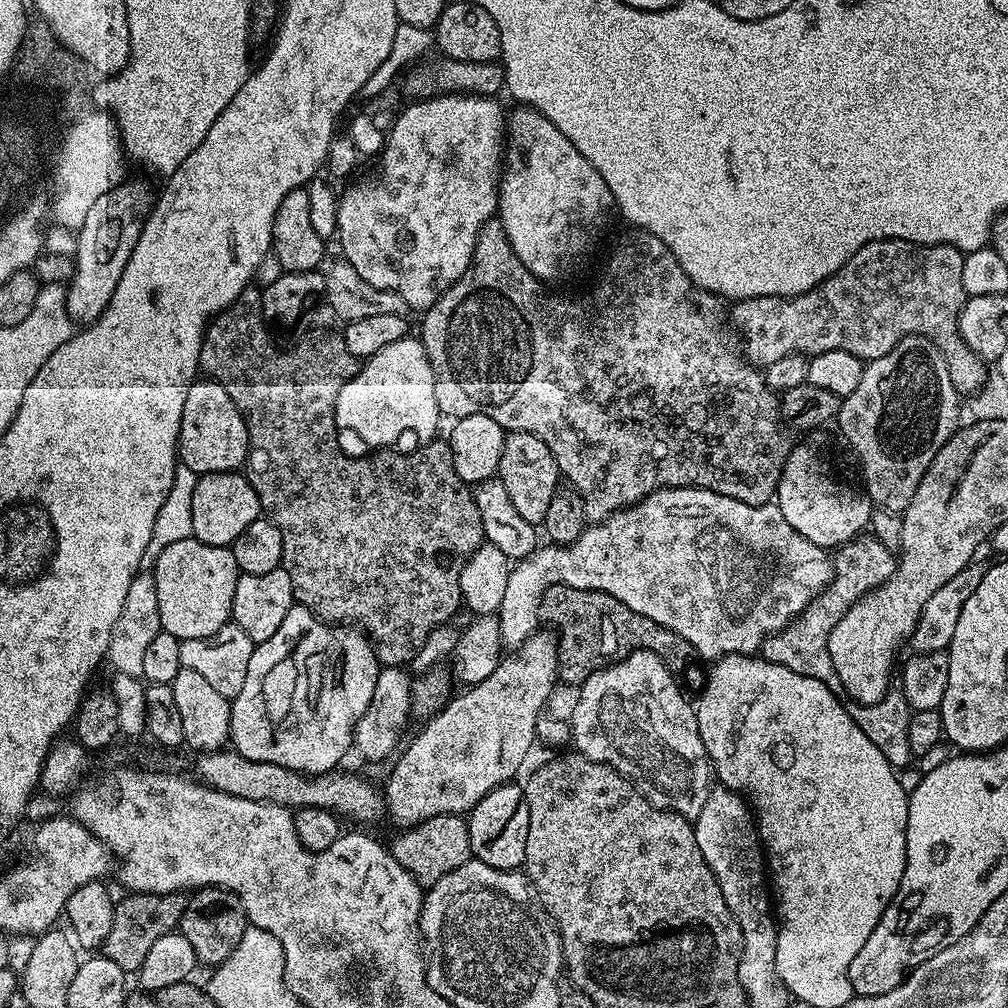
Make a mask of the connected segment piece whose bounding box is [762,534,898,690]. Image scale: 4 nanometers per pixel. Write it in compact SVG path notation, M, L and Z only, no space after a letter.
M861 534L849 544L842 544L835 549L832 561L832 580L818 593L781 632L773 632L764 639L763 659L774 662L778 666L786 666L786 670L794 670L794 674L806 674L806 678L818 678L827 688L840 688L840 679L834 670L834 662L830 662L830 630L838 626L838 618L854 606L854 602L862 599L867 592L873 592L882 586L896 572L897 553L886 550L882 542L878 542L871 534Z

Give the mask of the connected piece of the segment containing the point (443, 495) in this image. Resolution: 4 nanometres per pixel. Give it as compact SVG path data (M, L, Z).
M259 287L244 288L242 294L234 298L229 308L223 308L220 313L208 321L208 327L204 329L204 341L200 347L200 368L207 379L215 380L217 384L223 386L226 394L230 394L234 406L238 406L246 422L248 431L246 475L258 494L261 513L275 522L278 530L282 530L282 554L284 555L282 566L286 574L290 574L293 601L313 612L320 620L327 620L330 624L359 626L371 640L376 659L383 667L408 666L408 663L419 654L420 647L427 642L428 635L439 624L451 618L456 610L456 604L458 608L460 572L464 568L464 561L471 557L484 542L483 524L473 489L455 473L451 446L444 438L442 440L433 438L421 443L417 452L396 453L396 450L376 450L368 454L372 456L347 456L340 449L340 440L336 437L338 435L336 399L338 390L342 390L344 383L354 378L360 371L361 361L354 354L350 354L343 335L337 329L335 332L332 328L312 328L309 332L302 333L293 344L288 344L285 348L276 344L275 338L272 337L273 329L264 319L260 294Z

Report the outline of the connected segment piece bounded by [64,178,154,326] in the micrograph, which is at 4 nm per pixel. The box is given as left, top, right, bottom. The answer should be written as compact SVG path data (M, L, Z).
M128 178L90 207L76 234L75 268L64 293L68 316L77 325L93 324L106 310L114 294L114 286L118 286L118 278L122 278L122 270L126 270L126 262L130 262L134 246L138 246L138 238L152 213L153 203L154 188L152 192L150 185Z

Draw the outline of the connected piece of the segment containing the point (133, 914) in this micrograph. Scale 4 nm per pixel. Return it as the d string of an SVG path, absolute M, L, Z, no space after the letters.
M134 892L128 895L125 895L125 900L122 899L116 905L116 913L114 914L114 926L110 930L110 938L106 938L104 947L102 949L103 955L112 959L118 964L122 971L126 974L136 974L140 971L143 962L146 961L146 954L150 952L150 948L154 945L154 942L157 942L158 938L162 938L163 935L170 934L171 932L177 931L180 926L180 919L184 913L184 905L186 903L185 897L179 892L167 892L166 894L146 894L145 892Z

